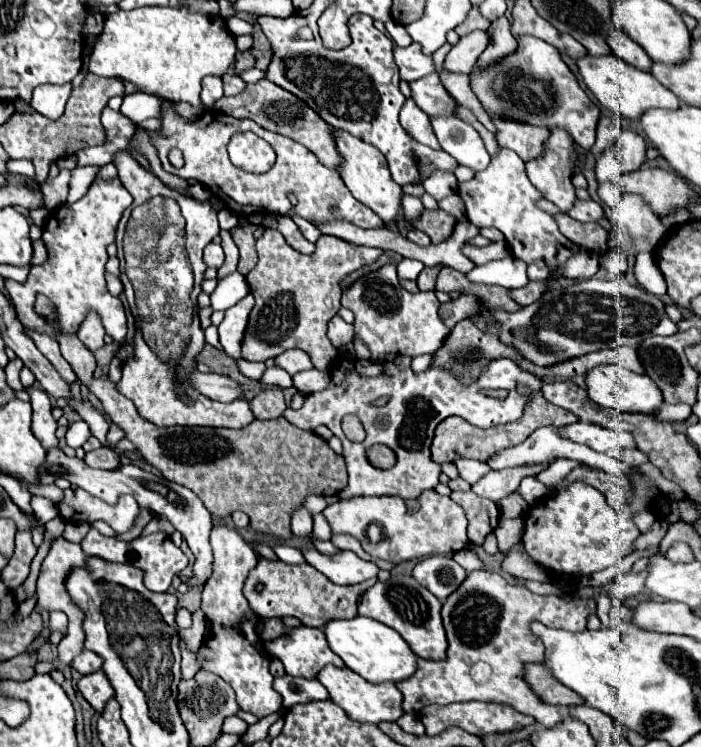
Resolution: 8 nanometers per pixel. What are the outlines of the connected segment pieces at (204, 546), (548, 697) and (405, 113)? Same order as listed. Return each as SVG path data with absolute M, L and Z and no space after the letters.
M59 448L53 450L53 452L47 452L45 464L41 464L41 482L43 484L53 482L55 476L67 478L71 484L91 492L93 496L105 500L111 506L115 506L119 502L119 496L131 494L139 502L141 508L153 510L155 514L163 514L175 526L175 530L179 530L183 534L183 538L187 540L191 552L197 558L197 562L193 566L193 578L189 580L189 586L205 584L205 580L209 578L209 572L211 572L211 564L213 564L213 554L211 554L211 546L209 546L209 534L211 534L211 528L213 528L213 516L205 508L205 504L197 498L197 494L193 494L189 488L173 484L173 482L167 482L157 472L143 470L143 468L139 468L133 462L121 464L115 470L97 470L97 468L87 466L79 458L67 458Z
M525 664L525 682L545 704L569 706L583 702L573 690L557 684L557 680L553 680L553 676L549 676L549 672L545 672L545 666L541 664Z
M411 98L405 102L405 106L401 110L401 124L417 142L421 142L433 150L441 150L441 144L431 128L429 116L425 112L421 112Z

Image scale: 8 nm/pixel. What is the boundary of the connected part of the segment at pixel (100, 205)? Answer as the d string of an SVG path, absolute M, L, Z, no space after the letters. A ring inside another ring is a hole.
M95 180L87 194L73 202L55 208L49 214L49 220L43 226L43 240L47 244L49 258L41 266L31 266L27 280L15 282L5 280L5 290L9 292L17 316L25 328L35 332L45 332L51 338L59 338L61 334L77 334L81 322L89 312L97 312L103 328L113 338L123 338L127 334L127 316L119 298L111 296L105 280L105 262L107 262L107 246L115 242L117 224L123 212L131 206L131 194L123 188L123 184L115 180ZM43 294L55 304L55 318L47 320L35 312L35 300Z

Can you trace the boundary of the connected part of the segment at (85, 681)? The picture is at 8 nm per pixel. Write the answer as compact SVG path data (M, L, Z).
M97 670L97 672L89 674L89 676L83 676L79 680L79 690L85 696L85 700L97 712L103 712L105 706L107 706L107 702L113 698L113 686L109 684L107 676L101 670Z

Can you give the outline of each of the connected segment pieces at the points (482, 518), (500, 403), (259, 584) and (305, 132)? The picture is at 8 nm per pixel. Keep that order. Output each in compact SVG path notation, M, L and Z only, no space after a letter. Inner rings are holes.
M453 492L451 500L457 502L459 506L463 506L467 520L469 520L469 540L473 544L483 544L485 536L497 528L499 522L499 510L497 504L477 496L475 492Z
M343 360L343 362L335 362L331 368L331 384L327 390L323 392L313 392L307 396L303 408L299 410L285 410L285 418L303 428L303 430L315 430L317 426L327 426L341 442L343 442L343 458L347 462L347 470L349 470L349 484L347 488L339 494L341 498L353 498L353 496L401 496L401 498L415 498L417 492L427 490L427 488L435 488L439 484L439 476L441 476L441 464L431 460L431 442L433 442L433 430L437 428L437 424L441 420L445 420L447 416L461 416L467 422L471 422L473 426L479 428L493 428L493 426L501 426L501 424L509 424L513 420L519 420L521 414L525 412L527 402L531 400L533 394L541 392L541 380L537 380L535 374L519 368L517 364L513 364L511 360L493 360L487 364L485 372L469 386L463 386L457 376L453 372L447 370L437 370L437 368L427 368L421 374L413 374L413 370L405 370L399 372L391 362L369 362L369 360ZM523 384L527 388L527 392L519 392L517 386ZM347 414L355 414L367 436L361 444L349 442L347 436L341 430L341 420ZM373 444L387 444L391 450L395 450L397 454L397 464L389 470L381 470L375 468L369 458L367 458L367 450Z
M259 558L257 568L249 574L243 594L249 600L249 606L265 620L265 618L283 618L297 616L305 626L325 626L333 618L355 618L357 616L357 600L359 596L371 588L377 578L355 584L355 586L337 586L327 576L321 576L313 566L301 564L291 566L285 562L271 562L267 558Z
M267 78L259 80L257 84L247 84L247 88L237 96L229 96L229 98L223 96L221 100L215 102L213 108L221 110L223 114L229 114L229 116L233 114L235 118L251 118L259 126L263 126L271 132L277 132L277 134L283 134L287 138L293 138L295 142L301 142L327 168L333 168L333 170L341 168L341 154L337 150L335 132L329 128L329 124L315 110L311 110L303 100L299 100L295 94L269 82Z

